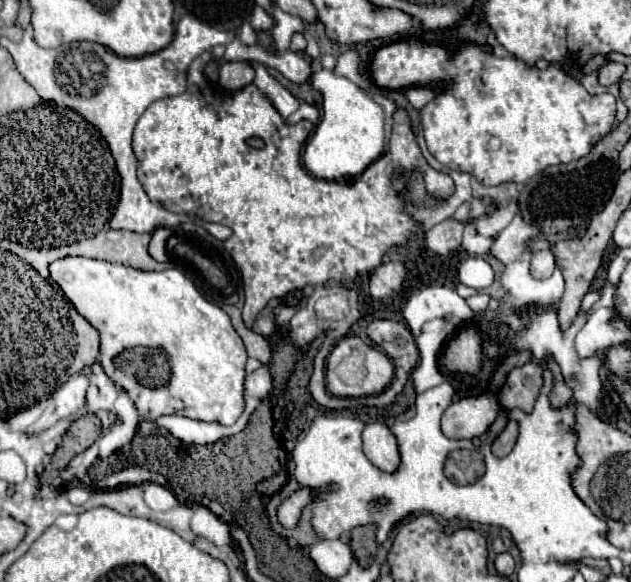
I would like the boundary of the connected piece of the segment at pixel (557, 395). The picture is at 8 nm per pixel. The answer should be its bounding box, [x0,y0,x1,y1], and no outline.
[544,357,572,409]

